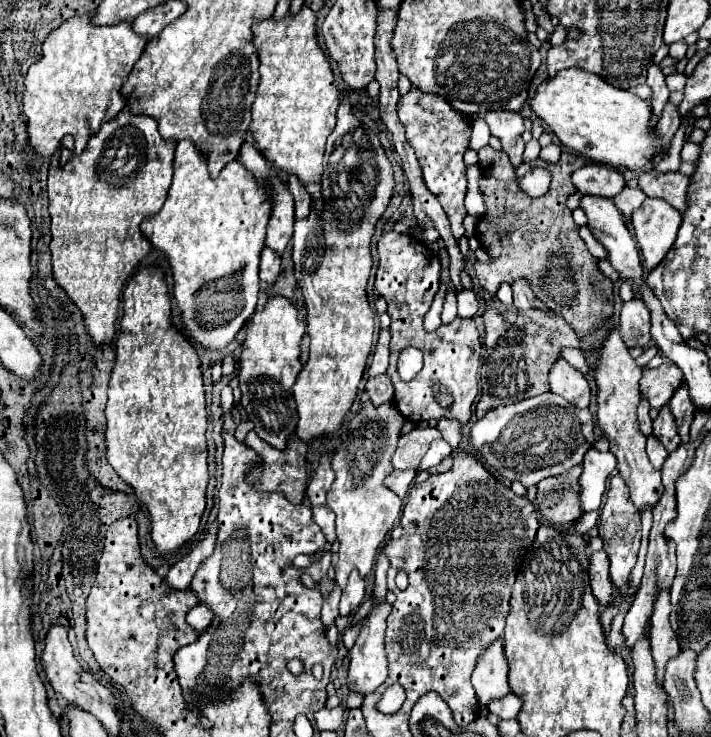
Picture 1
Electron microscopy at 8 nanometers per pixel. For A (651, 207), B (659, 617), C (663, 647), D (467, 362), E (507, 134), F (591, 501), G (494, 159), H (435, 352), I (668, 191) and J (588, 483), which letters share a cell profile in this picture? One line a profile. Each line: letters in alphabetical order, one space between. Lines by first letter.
A
B C
D H
E
F J
G
I

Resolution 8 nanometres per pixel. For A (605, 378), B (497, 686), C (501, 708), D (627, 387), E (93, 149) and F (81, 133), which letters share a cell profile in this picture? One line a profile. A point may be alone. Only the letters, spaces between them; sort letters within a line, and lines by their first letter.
A D
B
C
E
F

